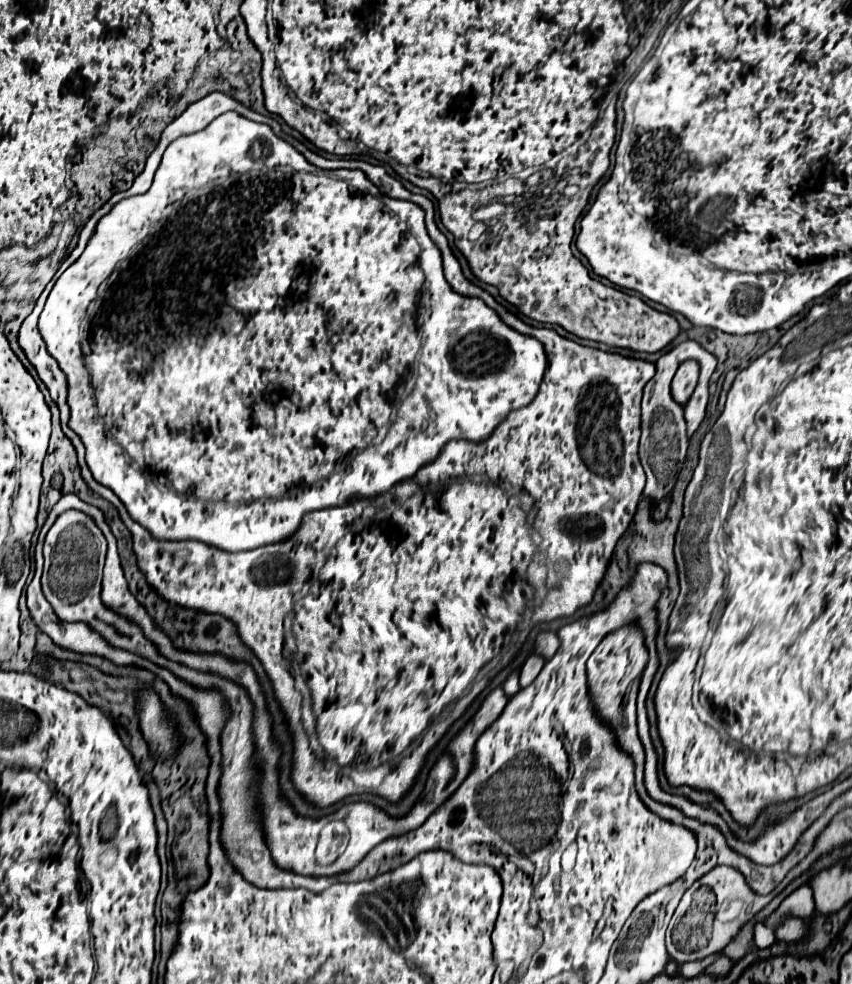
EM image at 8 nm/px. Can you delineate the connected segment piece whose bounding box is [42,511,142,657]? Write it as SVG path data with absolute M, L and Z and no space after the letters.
M66 511L56 519L52 529L48 531L44 541L44 553L50 555L44 555L44 575L42 575L44 597L48 599L60 621L86 623L96 633L102 633L102 639L108 645L126 651L130 649L132 653L138 653L142 657L142 651L138 651L138 643L142 637L140 629L132 623L126 623L124 617L110 613L100 601L100 579L106 557L106 539L98 531L98 527L90 525L94 523L88 515L78 511Z

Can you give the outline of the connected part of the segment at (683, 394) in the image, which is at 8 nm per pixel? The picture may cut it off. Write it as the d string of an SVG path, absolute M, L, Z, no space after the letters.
M686 361L680 365L678 373L672 379L672 397L678 405L686 405L690 395L696 389L698 383L698 363L696 361Z

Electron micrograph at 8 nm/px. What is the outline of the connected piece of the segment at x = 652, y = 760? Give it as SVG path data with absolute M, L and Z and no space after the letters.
M640 733L640 739L642 739L644 751L646 751L646 759L644 759L644 785L646 785L646 791L648 791L648 795L654 801L660 801L662 803L662 799L656 797L662 789L660 789L658 775L656 775L656 751L654 751L654 745L650 741L650 735L642 735Z

